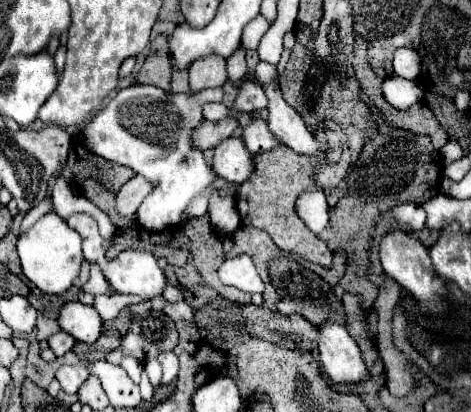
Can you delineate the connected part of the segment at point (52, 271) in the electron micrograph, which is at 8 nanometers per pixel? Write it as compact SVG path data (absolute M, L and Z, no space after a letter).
M48 211L42 215L26 233L18 237L18 255L22 263L24 275L48 295L62 295L72 283L76 281L82 265L82 247L80 247L80 233L68 227L56 211Z

